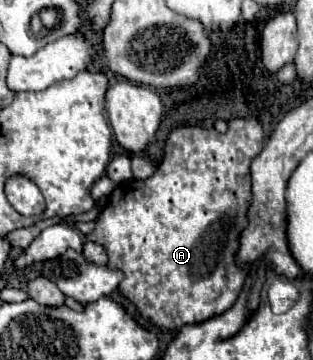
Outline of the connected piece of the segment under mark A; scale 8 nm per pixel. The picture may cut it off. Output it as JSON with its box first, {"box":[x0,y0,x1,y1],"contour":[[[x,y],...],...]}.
{"box":[85,117,263,329],"contour":[[[257,117],[251,119],[231,119],[229,121],[229,131],[227,133],[217,133],[215,129],[175,129],[171,131],[169,139],[167,139],[167,147],[165,147],[165,155],[163,161],[157,165],[155,173],[147,179],[131,179],[125,181],[121,185],[117,185],[113,189],[113,193],[109,195],[107,205],[101,209],[101,213],[95,219],[95,229],[85,235],[87,241],[95,241],[99,245],[103,245],[109,253],[109,267],[111,269],[121,269],[123,271],[123,281],[119,283],[119,291],[121,295],[125,295],[139,311],[143,317],[151,319],[157,327],[161,329],[181,329],[183,325],[193,325],[193,323],[201,323],[205,319],[211,319],[215,315],[225,313],[237,299],[245,277],[247,277],[247,269],[243,269],[237,263],[237,251],[239,251],[239,237],[243,233],[243,229],[247,227],[247,209],[253,201],[253,193],[251,193],[251,175],[249,175],[249,165],[253,161],[253,157],[257,157],[263,149],[263,125]]]}

